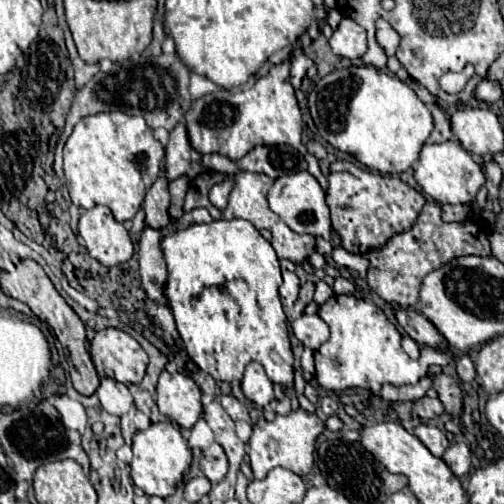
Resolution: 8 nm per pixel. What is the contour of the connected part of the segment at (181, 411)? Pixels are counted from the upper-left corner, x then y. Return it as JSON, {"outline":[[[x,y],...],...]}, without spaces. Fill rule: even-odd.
{"outline":[[[180,372],[160,374],[156,402],[160,412],[182,428],[192,428],[202,416],[202,392],[190,376]]]}

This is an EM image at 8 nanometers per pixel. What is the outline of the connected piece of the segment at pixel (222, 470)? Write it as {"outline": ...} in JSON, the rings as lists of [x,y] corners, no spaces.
{"outline":[[[212,444],[210,448],[206,448],[202,452],[202,458],[200,458],[200,470],[206,474],[206,478],[216,484],[220,482],[226,472],[228,472],[228,458],[226,458],[226,452],[220,444]]]}

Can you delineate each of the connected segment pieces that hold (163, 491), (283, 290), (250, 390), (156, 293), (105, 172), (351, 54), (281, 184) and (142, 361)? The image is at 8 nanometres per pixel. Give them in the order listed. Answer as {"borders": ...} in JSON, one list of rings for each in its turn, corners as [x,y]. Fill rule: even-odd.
{"borders":[[[[158,422],[152,424],[148,430],[136,432],[132,438],[132,452],[134,452],[134,458],[130,462],[132,480],[148,496],[160,496],[160,498],[172,496],[176,492],[176,486],[184,480],[184,474],[188,472],[192,462],[188,442],[182,438],[180,430],[172,422]]],[[[282,270],[282,286],[280,286],[280,298],[282,298],[282,304],[284,304],[284,310],[286,312],[292,312],[296,300],[298,300],[298,290],[300,290],[300,280],[294,272],[290,270]]],[[[250,362],[246,366],[244,378],[242,378],[242,390],[244,390],[244,396],[258,406],[266,406],[270,400],[274,400],[272,380],[266,376],[264,368],[258,362]]],[[[146,226],[138,242],[138,262],[140,262],[142,286],[148,298],[152,298],[158,304],[166,304],[162,288],[168,272],[166,272],[166,262],[160,242],[162,242],[162,232]]],[[[102,112],[96,116],[86,116],[84,120],[80,120],[80,124],[76,124],[72,136],[64,146],[64,174],[72,204],[80,208],[92,208],[102,204],[112,210],[118,222],[132,220],[144,202],[146,190],[160,174],[162,158],[164,146],[152,136],[152,128],[146,126],[142,116],[128,116],[122,112]]],[[[344,18],[338,26],[338,30],[332,34],[330,46],[332,46],[332,52],[338,56],[344,56],[350,60],[362,58],[368,50],[366,32],[354,20]]],[[[308,170],[280,176],[268,192],[268,204],[270,210],[278,214],[294,232],[322,236],[324,240],[330,240],[330,212],[326,206],[325,191]]],[[[118,328],[98,330],[90,342],[90,356],[100,376],[112,376],[122,384],[138,384],[148,366],[144,348]]]]}

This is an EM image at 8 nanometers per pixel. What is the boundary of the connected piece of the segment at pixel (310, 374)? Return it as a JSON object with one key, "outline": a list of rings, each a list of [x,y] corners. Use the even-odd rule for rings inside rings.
{"outline":[[[306,348],[300,362],[302,362],[302,374],[304,374],[304,378],[312,380],[314,378],[314,352]]]}

